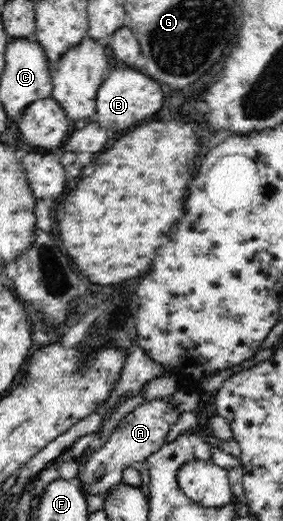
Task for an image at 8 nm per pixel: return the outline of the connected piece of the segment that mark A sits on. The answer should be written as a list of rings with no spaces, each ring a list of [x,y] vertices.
[[[167,399],[148,401],[134,408],[115,428],[102,447],[89,452],[82,460],[80,476],[75,481],[86,496],[103,496],[118,484],[123,484],[123,471],[139,461],[145,461],[163,444],[166,433],[180,417],[174,413]]]

